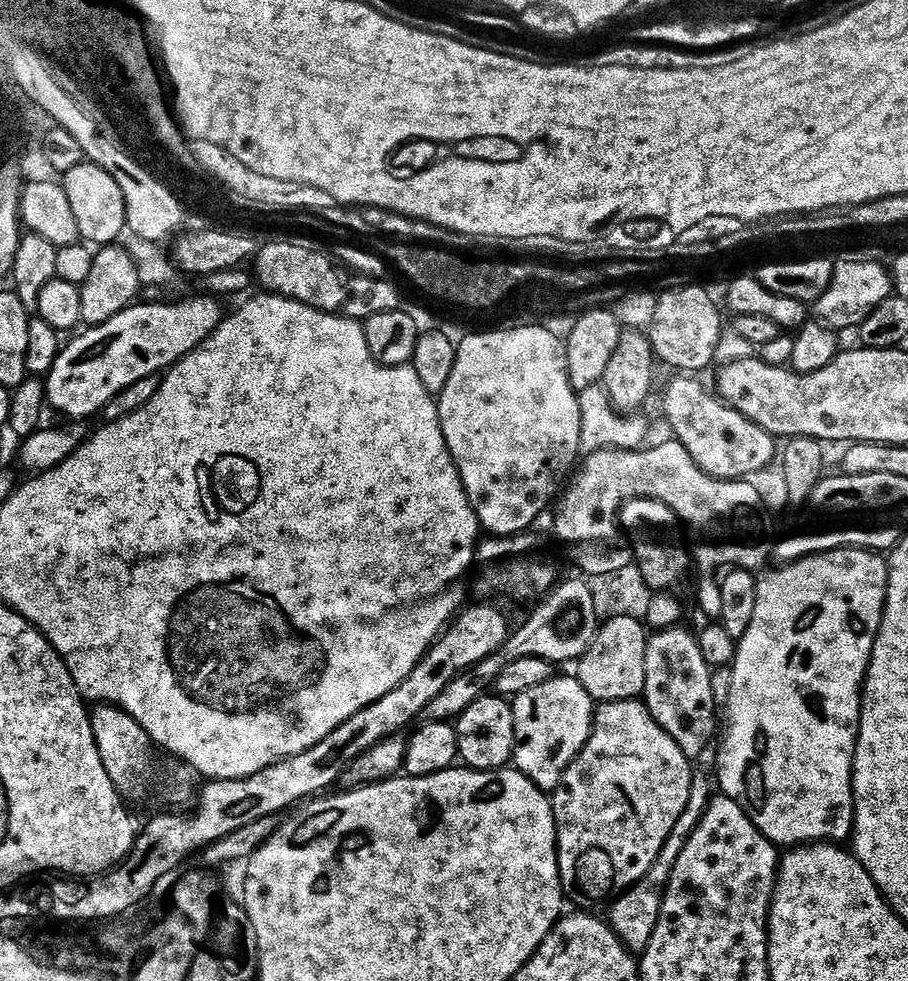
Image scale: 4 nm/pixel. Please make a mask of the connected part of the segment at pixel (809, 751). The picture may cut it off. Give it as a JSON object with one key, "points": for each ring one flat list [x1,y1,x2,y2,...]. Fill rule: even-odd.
{"points":[[839,548,824,552,821,556,808,556,793,564,777,567,777,572,768,572,757,579,758,602,754,605,754,618,750,627,736,645,736,658,730,667,734,682,730,685,730,698,726,705,728,729,723,729,724,745,716,760,715,779,723,795,738,802,742,810,758,826,767,840,777,846,803,846,817,842,844,842,852,835,854,818,854,794,852,793,852,767,856,753,856,739,860,733,860,694,864,690,864,679,872,661,876,631,884,617,884,603,888,593,888,562,883,555,869,552,866,548]]}

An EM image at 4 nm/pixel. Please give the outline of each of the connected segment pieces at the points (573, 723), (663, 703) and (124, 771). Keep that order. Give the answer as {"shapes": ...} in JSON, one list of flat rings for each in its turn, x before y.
{"shapes":[[[557,674,551,680,526,690,511,701,514,710,514,738,516,771,528,776,546,794,556,791,570,762,580,756,592,733,594,701,580,685,575,675]],[[684,626,665,628,648,637,648,649,646,650,646,686,642,697,647,704,650,714,654,714,654,722,682,746,682,754,690,761,699,761,698,758,712,744,712,739,717,739,716,711,718,705,714,698,714,686,712,685,713,669,709,668,706,658,702,658,699,639,692,636,684,629]],[[101,703,91,711,91,728,94,730,95,741,98,742,99,753,102,755,103,766,114,782,115,788,125,801,144,800,155,792,161,792,172,804,184,804,188,800,188,776,190,772,183,763,171,762,163,764,156,757,157,745,138,726,138,722,130,714,120,708]]]}

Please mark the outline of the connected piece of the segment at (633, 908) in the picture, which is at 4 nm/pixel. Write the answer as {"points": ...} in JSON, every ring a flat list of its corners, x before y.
{"points":[[693,775,690,802,686,802,686,810,682,810,682,818,678,818,678,822,666,842,666,846,662,846,660,856,656,859,656,865,634,887,628,889,611,905,611,907,613,906,612,916,610,915,612,930,618,933,620,941,634,954,642,954,648,949,648,943,654,934,654,926,658,926,658,918,664,901,664,888,670,882,670,874,674,870,674,862,678,862,678,856,682,854,682,848,686,846,688,836,698,826,706,806,712,800,714,780,711,775,708,776]]}

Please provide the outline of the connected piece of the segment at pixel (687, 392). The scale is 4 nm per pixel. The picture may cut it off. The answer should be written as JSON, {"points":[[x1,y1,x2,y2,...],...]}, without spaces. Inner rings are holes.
{"points":[[680,374,675,378,664,392,664,416,672,427,671,435,690,450,690,458,694,458,697,468,716,480,743,480,777,459,777,437,746,418,727,400,720,399,695,375]]}

